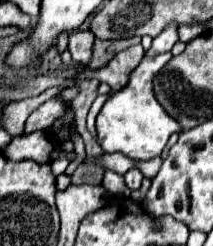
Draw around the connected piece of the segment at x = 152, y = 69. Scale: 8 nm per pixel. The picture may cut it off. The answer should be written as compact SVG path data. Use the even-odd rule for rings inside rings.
M171 52L157 54L153 58L143 58L141 64L131 74L127 88L113 92L97 116L97 138L105 152L121 152L131 160L151 160L161 156L171 134L183 132L179 122L173 120L153 94L153 76L171 60Z

